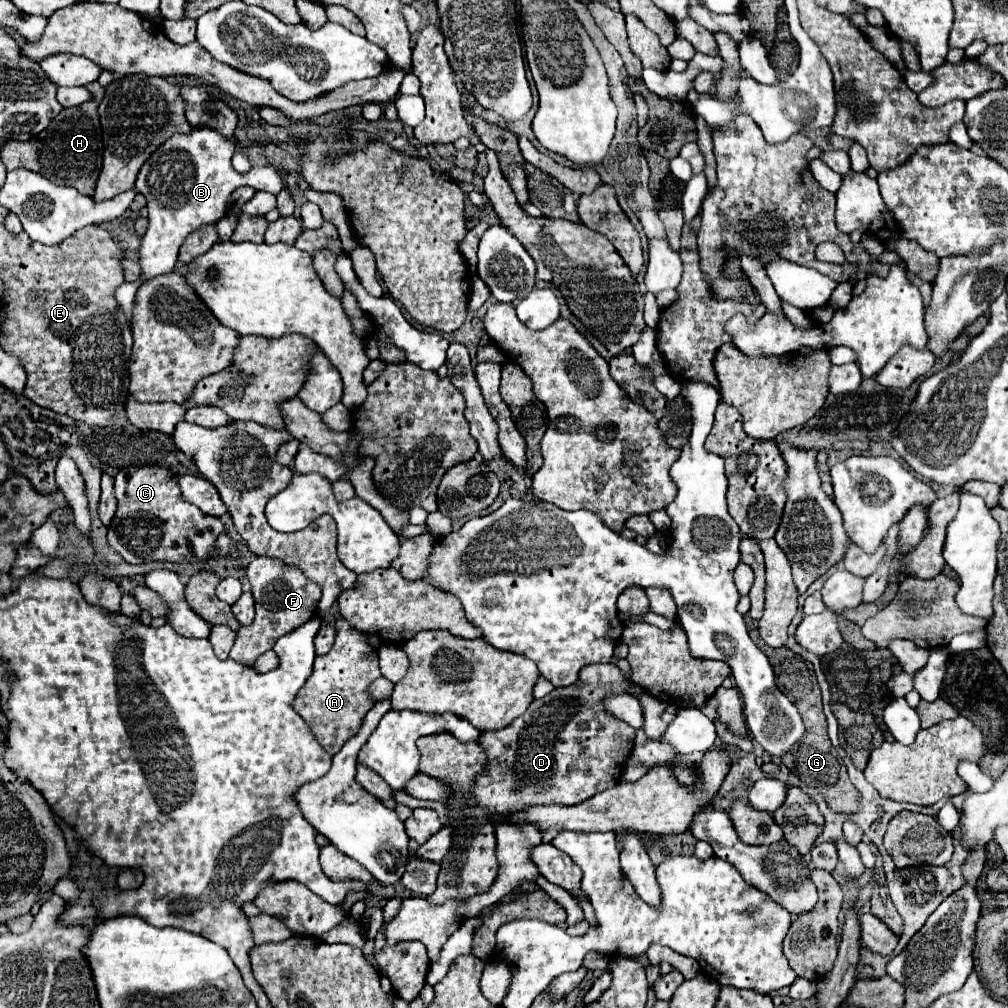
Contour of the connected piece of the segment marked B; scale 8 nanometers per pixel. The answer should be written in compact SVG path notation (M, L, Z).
M194 128L190 134L174 134L168 138L168 142L164 142L164 146L160 146L160 150L156 150L156 154L152 154L152 158L142 166L136 178L136 190L148 200L150 220L140 248L142 276L140 282L124 282L116 290L116 300L128 318L132 314L138 286L158 274L172 272L184 238L192 230L198 230L198 226L216 224L220 218L224 218L228 198L236 188L252 186L254 190L264 190L270 194L278 194L284 188L282 176L274 166L254 166L248 174L238 174L230 162L232 154L232 140L220 136L212 128Z

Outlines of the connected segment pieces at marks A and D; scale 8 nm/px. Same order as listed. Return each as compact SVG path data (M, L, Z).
M336 618L336 640L326 656L316 656L314 672L296 694L292 706L308 724L316 742L334 756L352 736L358 734L364 716L374 706L368 694L370 684L380 678L378 652L368 644L366 634L352 628L344 618Z
M590 664L586 668L580 670L580 676L578 676L578 682L574 682L572 686L566 686L566 688L554 688L552 694L540 698L540 700L534 700L528 710L516 718L510 726L502 728L502 730L494 730L494 732L482 732L478 742L480 746L484 748L484 752L488 754L488 764L486 764L486 770L484 774L480 774L476 778L476 786L474 786L474 796L476 796L476 802L484 808L484 810L494 810L498 814L506 814L506 812L518 812L518 810L526 810L530 806L538 806L538 804L558 804L558 806L574 806L574 804L580 804L588 798L592 798L594 794L602 792L602 790L608 790L610 786L614 786L618 782L618 778L622 776L624 772L624 766L626 766L626 758L630 756L632 752L632 746L634 746L634 734L636 730L632 726L628 726L626 722L622 720L616 720L614 716L610 716L606 710L604 710L604 696L614 690L614 692L628 692L628 684L624 682L618 666L614 664Z

